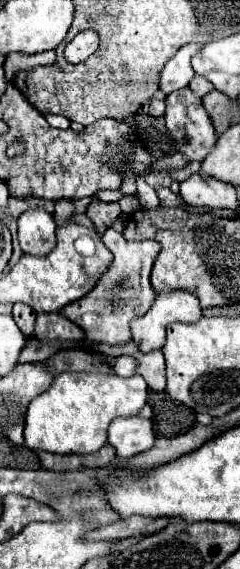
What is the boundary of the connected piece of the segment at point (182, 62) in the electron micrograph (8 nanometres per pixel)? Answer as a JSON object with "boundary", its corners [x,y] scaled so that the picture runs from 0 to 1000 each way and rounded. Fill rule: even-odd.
{"boundary":[[[792,76],[792,79],[767,79],[675,121],[667,128],[667,160],[683,167],[708,167],[717,160],[742,160],[742,156],[767,156],[783,153],[792,139],[808,135],[808,121],[792,114],[792,104],[800,97],[833,86],[842,79],[825,76]]]}

